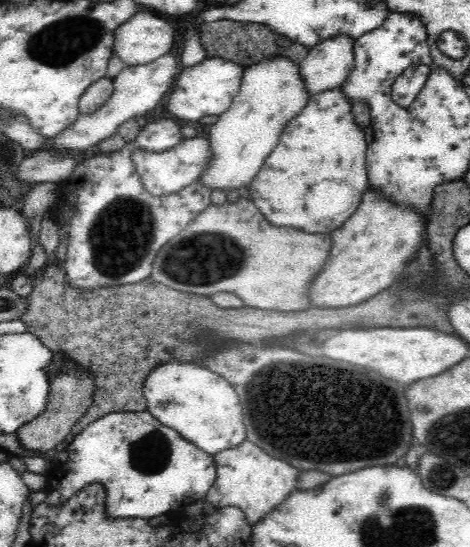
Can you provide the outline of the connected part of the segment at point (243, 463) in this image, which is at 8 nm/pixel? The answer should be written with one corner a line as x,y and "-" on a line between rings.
244,440
240,446
222,450
214,456
216,462
216,480
208,490
206,502
214,508
224,506
238,506
244,514
248,524
254,528
266,514
270,514
280,502
284,502
292,492
296,492
300,472
290,466
288,462
276,460
260,450
256,444

